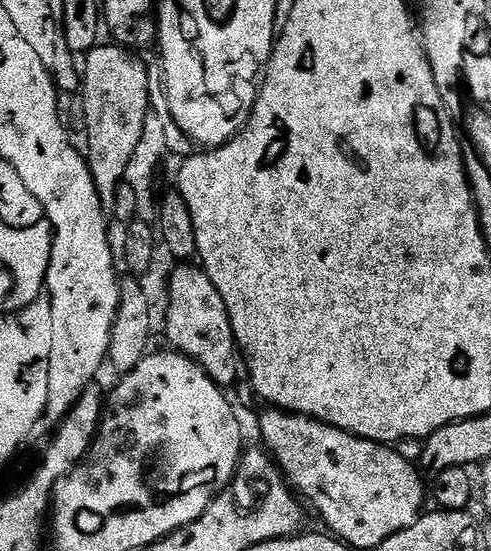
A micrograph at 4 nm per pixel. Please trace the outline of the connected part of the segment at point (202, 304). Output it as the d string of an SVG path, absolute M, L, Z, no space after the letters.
M183 262L177 268L167 288L167 340L171 343L168 345L198 362L215 384L228 386L238 378L239 368L241 372L241 353L229 322L229 310L202 267Z

